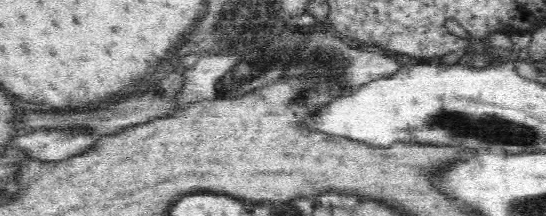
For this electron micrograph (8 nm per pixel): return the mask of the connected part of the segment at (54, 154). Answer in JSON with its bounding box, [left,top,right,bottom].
[16,130,96,160]

